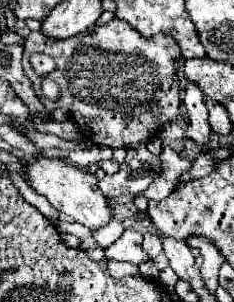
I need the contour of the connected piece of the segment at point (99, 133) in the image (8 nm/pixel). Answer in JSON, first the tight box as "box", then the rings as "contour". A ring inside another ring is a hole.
{"box":[23,19,181,147],"contour":[[[111,19],[105,25],[95,25],[83,35],[47,41],[43,33],[31,31],[25,39],[23,69],[31,79],[35,95],[51,113],[57,107],[69,111],[73,121],[85,139],[103,147],[129,147],[133,143],[145,143],[155,137],[161,127],[179,111],[179,79],[175,71],[175,59],[181,57],[179,45],[167,33],[155,37],[139,37],[127,21]],[[33,53],[47,53],[55,59],[55,69],[47,75],[59,89],[59,101],[49,101],[41,93],[41,77],[31,65]]]}

